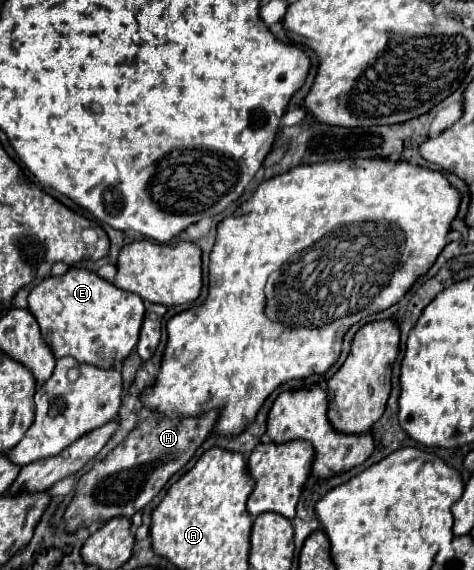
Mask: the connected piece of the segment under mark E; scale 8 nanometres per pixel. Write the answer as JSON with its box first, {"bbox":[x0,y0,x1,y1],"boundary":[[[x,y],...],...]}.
{"bbox":[29,268,145,368],"boundary":[[[71,268],[63,276],[51,276],[37,284],[29,294],[29,310],[35,314],[55,358],[71,356],[81,364],[119,368],[137,346],[145,304],[137,294],[119,290],[95,272]]]}

